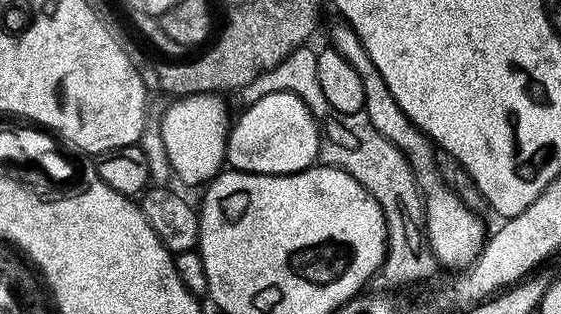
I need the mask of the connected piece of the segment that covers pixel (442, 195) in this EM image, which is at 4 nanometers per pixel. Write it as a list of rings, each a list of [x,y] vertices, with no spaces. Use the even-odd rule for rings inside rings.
[[[338,21],[338,24],[331,29],[329,46],[336,53],[340,53],[340,57],[344,57],[344,61],[348,61],[348,65],[352,65],[356,73],[360,73],[360,81],[364,85],[364,114],[368,117],[368,121],[372,121],[377,131],[384,133],[384,137],[388,137],[388,141],[392,141],[392,145],[396,145],[396,149],[400,149],[410,162],[414,180],[418,182],[418,189],[424,196],[422,201],[424,239],[433,262],[437,266],[439,263],[440,266],[447,267],[450,273],[463,271],[465,267],[474,263],[481,253],[482,246],[486,244],[488,238],[488,230],[486,231],[484,224],[478,223],[477,217],[470,212],[469,205],[456,192],[446,188],[446,183],[438,172],[434,144],[408,118],[404,109],[400,109],[396,97],[392,97],[392,89],[388,89],[384,77],[380,77],[380,69],[376,69],[372,57],[368,57],[368,49],[364,49],[360,37],[350,28],[349,23]]]

